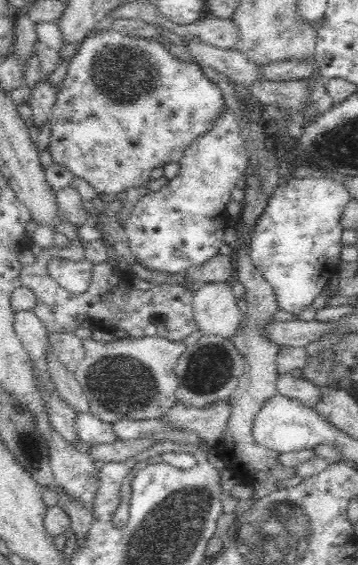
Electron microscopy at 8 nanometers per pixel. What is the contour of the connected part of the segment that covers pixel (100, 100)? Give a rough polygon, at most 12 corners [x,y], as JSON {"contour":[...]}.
{"contour":[[117,30],[78,44],[53,163],[147,186],[225,109],[209,71]]}

